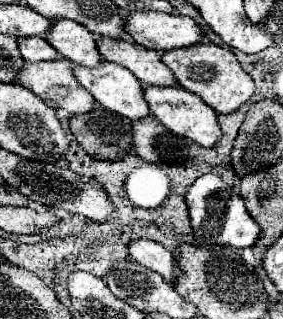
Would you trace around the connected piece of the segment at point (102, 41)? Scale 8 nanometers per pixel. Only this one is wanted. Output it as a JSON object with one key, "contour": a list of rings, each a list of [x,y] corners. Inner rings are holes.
{"contour":[[[98,37],[96,47],[102,59],[130,69],[142,83],[148,83],[148,85],[176,83],[176,79],[172,77],[172,71],[160,61],[160,53],[152,49],[146,49],[126,39],[112,39],[112,37]]]}

